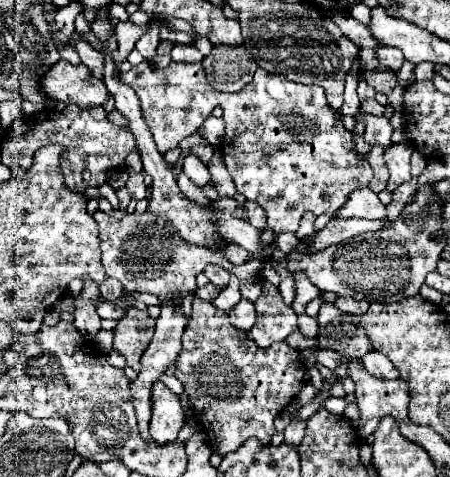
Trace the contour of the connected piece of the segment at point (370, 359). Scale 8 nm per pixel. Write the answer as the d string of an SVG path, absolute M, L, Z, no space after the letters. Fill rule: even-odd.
M368 352L364 358L362 358L362 364L364 364L364 368L370 372L370 374L374 374L376 378L382 378L382 380L398 380L400 378L400 374L398 374L398 370L394 368L394 364L386 358L386 356L382 356L380 352Z

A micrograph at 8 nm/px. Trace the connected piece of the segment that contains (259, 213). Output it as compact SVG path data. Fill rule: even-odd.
M246 202L246 204L244 204L244 210L246 210L248 220L250 220L252 226L256 226L258 230L262 230L262 228L266 226L266 214L264 214L264 210L262 210L258 204Z

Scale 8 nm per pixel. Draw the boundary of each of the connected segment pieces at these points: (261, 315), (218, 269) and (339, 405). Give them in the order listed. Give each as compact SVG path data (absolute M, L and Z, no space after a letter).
M264 278L262 294L254 302L256 309L256 324L250 330L250 338L268 348L274 342L286 340L294 330L298 330L298 314L288 306L278 290L278 286L270 284Z
M218 264L208 266L208 268L204 270L204 274L208 276L208 280L210 280L212 284L216 284L216 286L220 286L220 288L226 288L226 284L228 284L228 280L230 280L228 272L226 272L222 266L218 266Z
M330 397L323 402L323 407L326 408L332 414L338 414L342 416L348 402L343 398Z

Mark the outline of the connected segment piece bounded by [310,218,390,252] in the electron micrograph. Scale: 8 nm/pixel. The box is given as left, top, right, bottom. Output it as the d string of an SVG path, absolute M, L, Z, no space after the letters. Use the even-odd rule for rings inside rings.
M348 218L348 220L330 220L322 232L318 232L312 240L310 252L320 252L332 244L340 244L342 240L354 238L362 232L374 232L390 226L388 220L366 220L366 218Z

